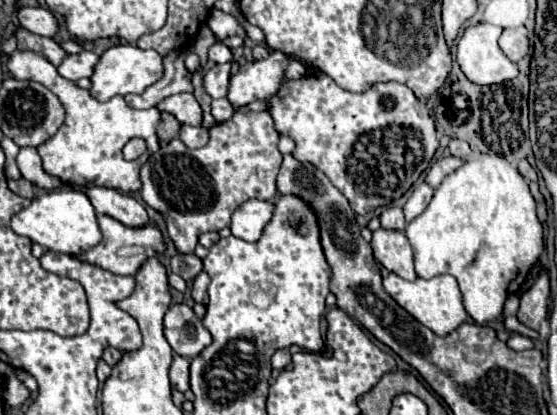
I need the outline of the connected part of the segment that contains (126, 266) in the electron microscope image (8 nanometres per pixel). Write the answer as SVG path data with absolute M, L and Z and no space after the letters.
M97 214L97 218L99 218L99 228L103 232L103 240L95 248L81 252L79 254L81 262L87 262L91 266L103 268L113 274L135 276L135 272L139 270L139 264L143 264L143 260L147 260L147 256L155 256L165 250L161 232L153 224L149 224L147 228L127 228L127 226L119 224L119 220L103 216L103 214Z

